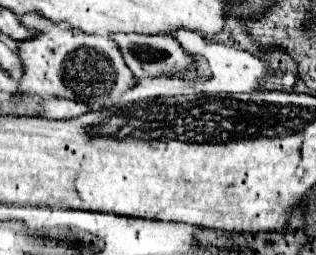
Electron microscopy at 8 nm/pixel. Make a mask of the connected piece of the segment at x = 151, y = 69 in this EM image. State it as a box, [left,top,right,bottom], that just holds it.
[111,34,195,78]

